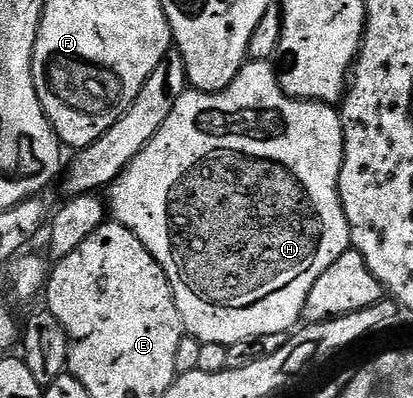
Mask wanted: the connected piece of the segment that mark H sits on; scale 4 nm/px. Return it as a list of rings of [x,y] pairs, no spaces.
[[[249,60],[225,90],[208,94],[189,88],[183,96],[179,96],[179,100],[175,100],[175,108],[171,108],[171,116],[163,120],[163,128],[155,132],[147,148],[143,148],[143,152],[139,152],[113,185],[108,187],[107,210],[112,221],[126,226],[144,244],[147,252],[151,252],[159,268],[163,268],[173,289],[181,325],[197,341],[230,346],[268,334],[288,335],[302,321],[311,284],[315,284],[315,280],[319,280],[319,276],[323,276],[323,272],[327,272],[327,268],[331,268],[331,264],[335,264],[335,260],[339,260],[339,256],[343,256],[343,252],[351,246],[347,216],[341,207],[341,193],[337,187],[344,155],[345,137],[340,113],[328,102],[288,98],[281,91],[279,74],[272,61]]]

